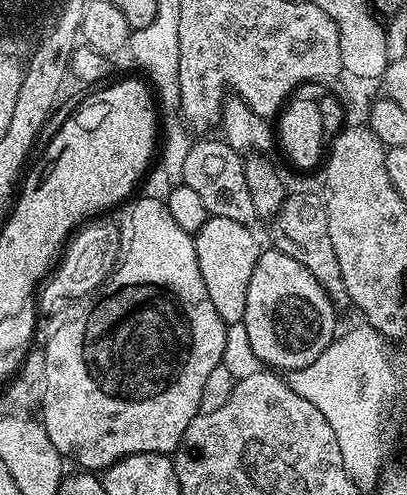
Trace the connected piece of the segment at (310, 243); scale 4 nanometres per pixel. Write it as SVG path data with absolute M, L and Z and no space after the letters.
M291 193L276 215L277 222L278 235L272 242L273 249L292 256L292 260L300 260L300 264L304 264L304 268L308 268L308 272L312 272L312 276L316 276L316 280L328 292L335 307L345 307L350 297L340 276L340 263L336 261L336 252L332 248L332 236L328 236L328 216L321 197L317 193Z

